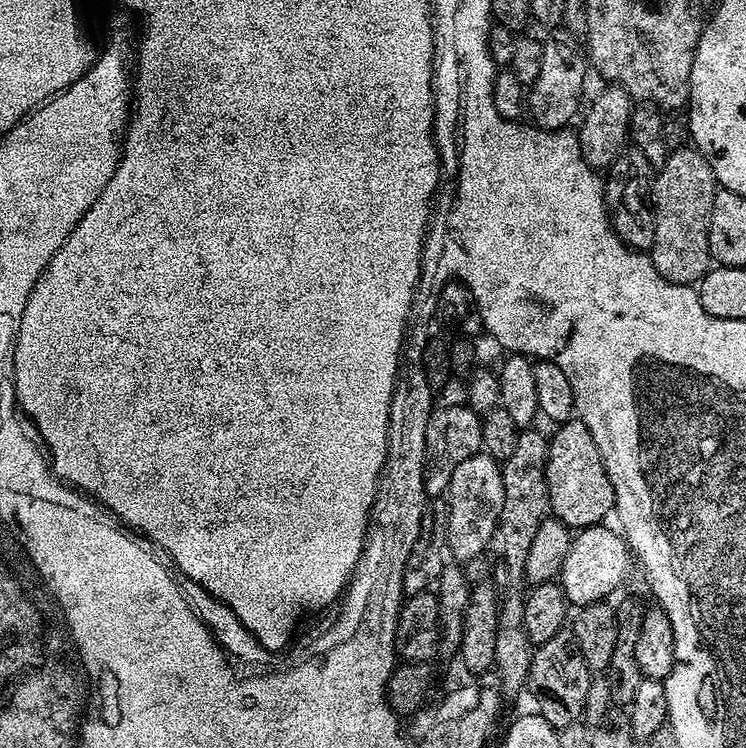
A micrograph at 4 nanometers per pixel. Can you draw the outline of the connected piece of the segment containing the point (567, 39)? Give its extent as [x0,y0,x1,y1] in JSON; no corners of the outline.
[526,30,590,130]

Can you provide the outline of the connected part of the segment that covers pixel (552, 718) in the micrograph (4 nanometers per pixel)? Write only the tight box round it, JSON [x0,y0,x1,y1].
[526,630,593,730]

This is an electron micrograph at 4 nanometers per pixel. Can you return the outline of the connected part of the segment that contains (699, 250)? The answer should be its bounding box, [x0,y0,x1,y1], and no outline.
[650,147,718,285]

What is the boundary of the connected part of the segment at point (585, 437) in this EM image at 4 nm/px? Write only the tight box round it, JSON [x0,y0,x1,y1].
[546,418,616,530]

